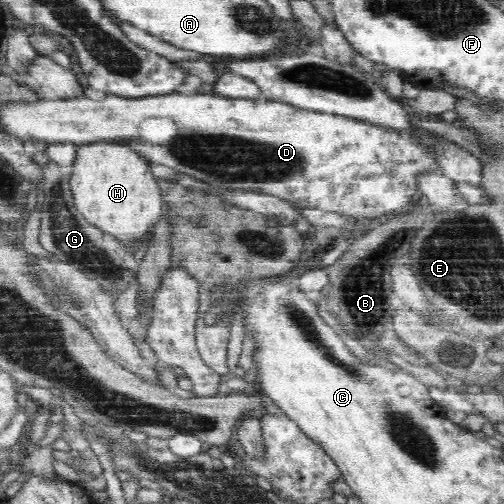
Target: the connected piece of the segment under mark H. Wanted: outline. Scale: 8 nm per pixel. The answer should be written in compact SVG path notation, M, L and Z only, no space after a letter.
M90 143L78 146L76 160L71 166L71 194L77 211L92 226L114 236L113 240L122 244L136 244L144 238L152 224L163 218L163 199L158 180L150 171L150 162L127 147L127 144Z

